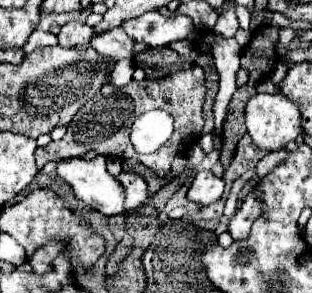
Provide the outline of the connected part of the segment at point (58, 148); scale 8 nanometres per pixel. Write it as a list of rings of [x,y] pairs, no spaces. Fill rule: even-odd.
[[[198,65],[188,69],[180,69],[160,79],[144,79],[144,81],[130,81],[124,87],[116,87],[114,83],[104,83],[96,97],[92,97],[76,117],[72,117],[66,135],[60,141],[52,141],[46,147],[36,149],[36,165],[42,169],[48,161],[58,161],[64,157],[80,157],[86,151],[96,151],[104,157],[122,157],[122,159],[138,159],[146,167],[158,173],[160,177],[166,176],[172,169],[173,157],[194,145],[200,137],[204,127],[202,119],[202,103],[204,103],[204,71]],[[148,109],[164,109],[174,117],[174,135],[154,153],[138,155],[130,141],[132,123]]]

